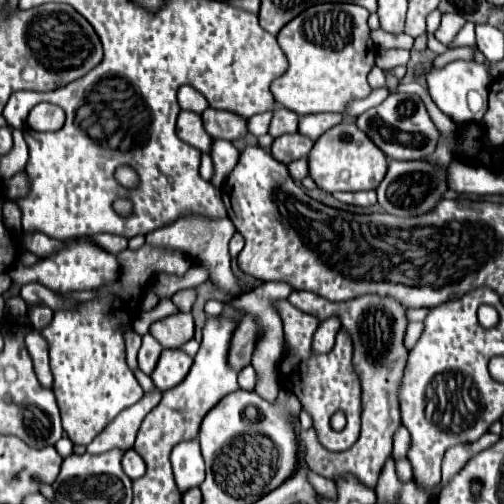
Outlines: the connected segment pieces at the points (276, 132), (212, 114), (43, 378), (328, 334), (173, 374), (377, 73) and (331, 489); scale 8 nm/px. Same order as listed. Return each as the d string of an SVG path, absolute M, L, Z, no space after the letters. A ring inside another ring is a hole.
M278 107L274 111L272 121L270 121L268 133L272 137L280 137L280 135L286 135L286 133L296 133L296 129L298 129L298 115L292 113L290 109Z
M206 109L202 113L202 121L204 121L204 129L210 137L214 139L226 139L226 141L234 141L238 137L242 137L246 133L246 121L236 117L234 113L226 113L226 111L214 111L214 109Z
M30 331L26 335L26 347L28 347L28 353L34 361L34 371L38 375L38 381L46 389L52 389L52 373L48 367L48 345L46 345L46 339L42 337L42 333Z
M328 317L326 321L322 321L318 331L314 333L314 343L312 343L314 351L316 353L328 353L334 347L334 337L336 337L340 327L342 325L340 325L338 317Z
M164 349L160 361L152 373L152 381L160 391L176 387L190 371L194 359L182 349Z
M374 67L374 69L368 73L368 85L370 85L372 89L387 87L386 79L384 79L384 71L382 71L382 69L378 69L378 67Z
M312 471L308 473L308 479L310 479L310 483L312 483L312 487L318 491L318 493L322 493L322 495L326 495L326 497L336 497L336 485L334 485L334 481L330 481L330 479L324 479L324 477L320 477L320 475L314 475Z

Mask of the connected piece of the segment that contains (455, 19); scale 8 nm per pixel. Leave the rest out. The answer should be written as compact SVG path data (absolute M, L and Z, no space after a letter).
M444 13L444 15L442 15L442 21L440 21L440 27L436 29L434 37L436 37L440 43L448 45L448 43L456 37L456 33L462 29L464 23L466 23L466 19L464 19L462 15L458 15L458 13Z

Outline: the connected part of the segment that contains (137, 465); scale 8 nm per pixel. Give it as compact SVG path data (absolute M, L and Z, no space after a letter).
M128 449L122 457L122 469L124 473L130 477L130 479L138 479L146 473L146 465L142 461L142 457L134 451L134 449Z

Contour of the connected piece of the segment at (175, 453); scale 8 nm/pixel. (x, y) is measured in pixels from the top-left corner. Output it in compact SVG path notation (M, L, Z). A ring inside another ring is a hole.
M198 441L178 443L170 453L170 463L178 489L184 493L190 487L198 487L204 481L204 459L200 455Z

